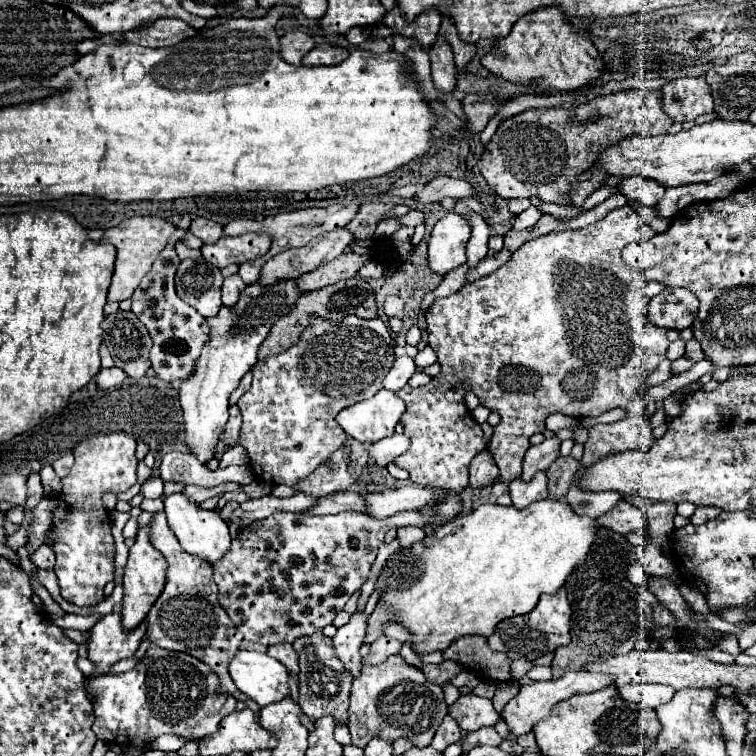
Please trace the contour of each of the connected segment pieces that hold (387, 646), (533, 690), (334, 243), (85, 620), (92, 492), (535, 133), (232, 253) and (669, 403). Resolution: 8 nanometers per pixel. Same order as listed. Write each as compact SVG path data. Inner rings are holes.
M383 635L383 637L379 637L375 643L371 643L371 651L369 651L369 655L363 659L363 663L375 665L375 663L381 663L383 659L387 659L389 655L399 655L401 645L403 645L401 641Z
M585 669L579 671L565 671L561 677L557 679L549 679L549 681L535 681L531 685L523 685L519 687L519 695L515 699L511 699L505 709L503 709L503 719L507 721L509 729L511 729L511 739L517 739L519 735L525 735L533 729L533 725L541 719L545 719L553 705L557 705L559 701L565 701L571 695L579 695L579 693L593 693L599 689L605 689L609 685L615 683L613 675L605 675L605 673L591 673Z
M339 229L311 239L305 247L281 251L263 265L261 281L273 283L275 279L301 277L303 273L313 271L315 267L325 265L339 257L353 241L355 237L349 229Z
M66 613L63 617L51 616L50 619L56 625L59 625L62 629L73 629L82 632L87 632L95 625L95 623L102 616L99 614L93 614L90 616L81 616L76 614Z
M109 433L109 435L95 435L75 447L75 465L67 473L67 477L61 479L61 489L57 495L53 495L55 509L53 509L53 523L49 527L47 537L51 543L47 543L55 555L57 555L57 581L61 587L61 595L79 607L95 605L105 599L103 587L107 581L113 579L113 555L115 555L115 543L111 535L111 521L109 511L103 505L105 493L121 493L127 491L137 483L137 457L135 457L135 441L127 437L125 433Z
M629 89L619 91L607 97L595 97L579 105L571 107L547 107L547 109L527 109L519 115L513 115L505 119L489 147L483 151L479 159L479 169L489 183L489 187L501 195L503 199L515 199L515 197L539 197L543 203L557 203L557 205L571 205L571 187L575 185L577 177L591 169L607 147L617 145L621 139L629 135L665 135L669 133L669 127L673 125L671 117L663 109L663 95L659 91L649 89ZM589 143L597 143L597 151L587 151Z
M245 233L239 237L221 237L215 245L201 247L201 253L205 261L221 269L231 263L241 265L245 261L263 257L269 251L271 243L273 239L267 233Z
M673 395L664 400L663 408L666 412L666 415L671 418L678 417L682 413L681 403L677 402Z

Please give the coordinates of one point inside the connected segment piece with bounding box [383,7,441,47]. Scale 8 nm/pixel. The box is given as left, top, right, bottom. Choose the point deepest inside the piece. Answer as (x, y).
(424, 27)

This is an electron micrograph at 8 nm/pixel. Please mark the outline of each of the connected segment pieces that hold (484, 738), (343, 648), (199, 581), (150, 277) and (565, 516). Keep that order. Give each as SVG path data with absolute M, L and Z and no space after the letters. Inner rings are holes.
M483 727L483 729L467 733L467 737L463 741L463 751L467 751L467 747L475 747L475 745L499 745L501 741L503 739L495 731L495 727Z
M359 611L359 613L353 613L351 621L347 625L339 627L337 635L333 637L335 655L339 655L339 659L343 659L345 667L351 671L353 677L359 675L359 667L363 665L359 647L363 645L365 629L367 629L367 615L363 611Z
M157 513L151 521L151 543L157 551L163 553L167 559L167 581L165 589L159 595L159 599L153 603L149 615L147 615L147 637L149 641L157 643L163 649L169 651L183 651L199 661L207 663L221 679L221 691L231 693L235 699L241 699L247 703L247 707L259 717L259 705L245 699L245 695L235 687L235 683L229 677L227 663L231 661L231 655L239 649L241 633L231 623L225 609L219 605L217 599L217 587L213 581L213 569L209 563L203 563L201 559L195 559L193 555L187 555L179 547L179 541L175 539L175 533L167 527L167 519L163 513Z
M169 239L169 245L155 259L151 271L143 277L141 285L135 289L131 297L133 301L131 311L145 323L155 343L151 349L151 365L157 377L163 381L185 379L187 373L191 373L191 367L195 365L195 359L199 357L199 351L207 341L207 333L209 333L207 321L195 309L183 303L175 293L173 277L179 265L179 257L175 253L175 241L177 239Z
M553 497L535 501L535 503L531 503L531 505L525 507L525 509L517 509L517 507L513 507L513 505L505 507L505 505L497 505L497 503L485 503L485 505L477 507L475 511L471 511L471 513L467 513L467 515L459 515L459 517L455 517L453 521L443 523L441 527L435 529L435 533L433 533L431 537L425 537L421 543L415 543L415 545L409 547L409 549L399 549L399 551L387 561L387 567L389 567L389 569L383 569L383 573L381 573L381 577L379 577L377 585L375 585L375 589L377 589L377 587L383 587L381 599L387 601L387 605L393 605L395 613L401 617L401 625L407 627L407 629L413 633L411 645L413 645L413 649L415 649L419 655L421 655L421 653L429 653L429 651L443 651L443 649L449 647L449 643L453 643L455 639L459 639L459 637L463 637L463 635L477 635L477 633L479 633L479 635L483 635L483 637L489 637L499 621L503 621L503 619L507 619L507 617L515 617L515 615L529 613L529 611L537 605L537 601L539 601L539 597L541 597L543 593L551 593L551 595L557 593L557 591L563 587L563 583L567 581L567 577L573 573L573 569L575 569L581 561L585 561L587 551L589 551L591 545L595 543L597 531L599 531L599 529L601 529L601 525L599 525L597 517L577 515L577 513L573 511L573 507L571 507L567 501L553 499Z

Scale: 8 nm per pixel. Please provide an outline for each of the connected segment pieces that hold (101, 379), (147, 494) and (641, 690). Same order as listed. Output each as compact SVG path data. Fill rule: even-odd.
M111 367L111 369L101 369L97 375L97 385L101 389L109 389L109 387L119 387L125 379L125 371L119 367Z
M151 479L141 487L141 495L145 499L161 499L163 497L163 483L161 479Z
M621 685L619 695L625 701L641 703L647 707L657 707L661 703L669 703L675 695L675 689L663 687L663 685Z

